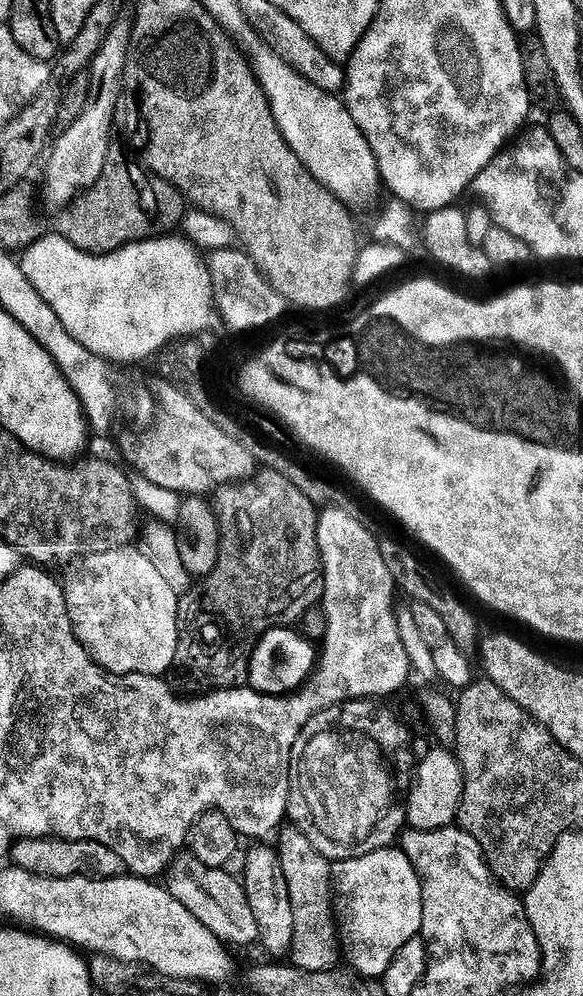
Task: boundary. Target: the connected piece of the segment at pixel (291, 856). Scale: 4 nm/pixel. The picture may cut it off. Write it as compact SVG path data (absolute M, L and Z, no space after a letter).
M286 842L276 844L278 868L288 894L291 923L294 928L290 960L293 967L308 973L333 971L341 961L339 932L333 915L331 861L320 855L312 846L307 850L289 850Z

